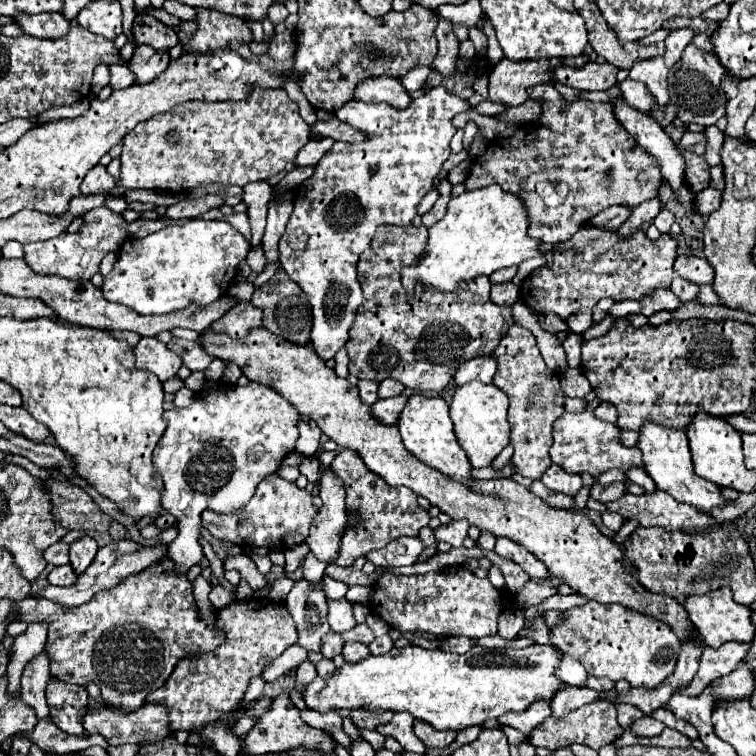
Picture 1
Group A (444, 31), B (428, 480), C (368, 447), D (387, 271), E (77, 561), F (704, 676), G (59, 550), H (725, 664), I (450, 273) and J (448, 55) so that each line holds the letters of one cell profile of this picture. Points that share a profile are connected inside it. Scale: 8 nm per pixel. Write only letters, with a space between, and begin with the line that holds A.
A J
B C
D
E
F H
G
I

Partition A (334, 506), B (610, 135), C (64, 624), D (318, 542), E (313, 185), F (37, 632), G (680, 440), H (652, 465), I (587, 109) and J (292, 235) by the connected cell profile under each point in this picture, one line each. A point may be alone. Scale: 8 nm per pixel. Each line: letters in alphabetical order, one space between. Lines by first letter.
A D
B I
C
E J
F
G H

